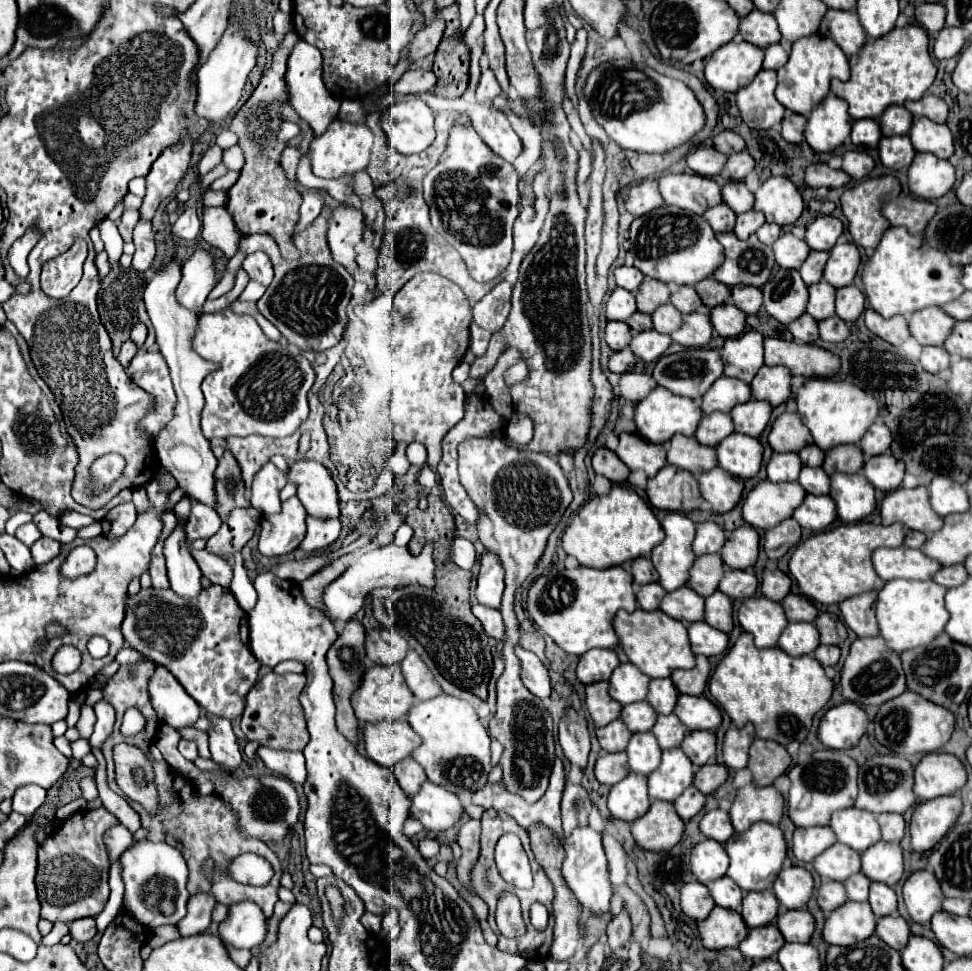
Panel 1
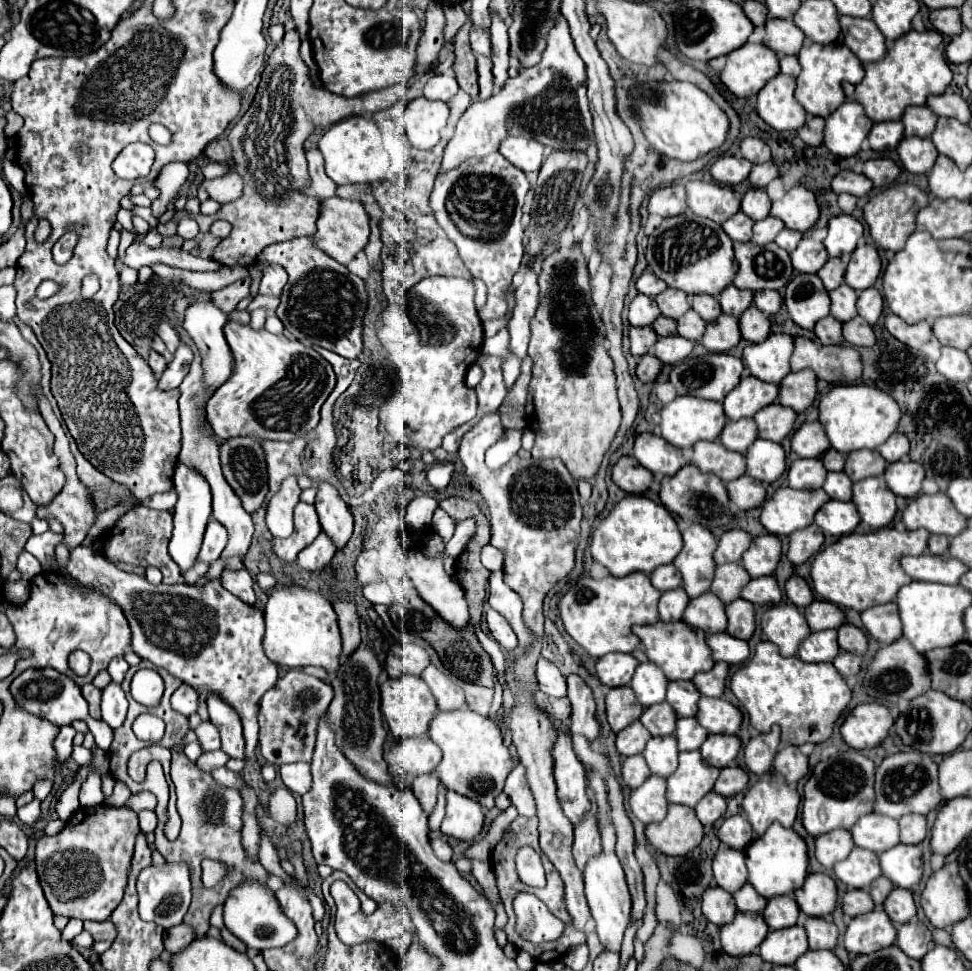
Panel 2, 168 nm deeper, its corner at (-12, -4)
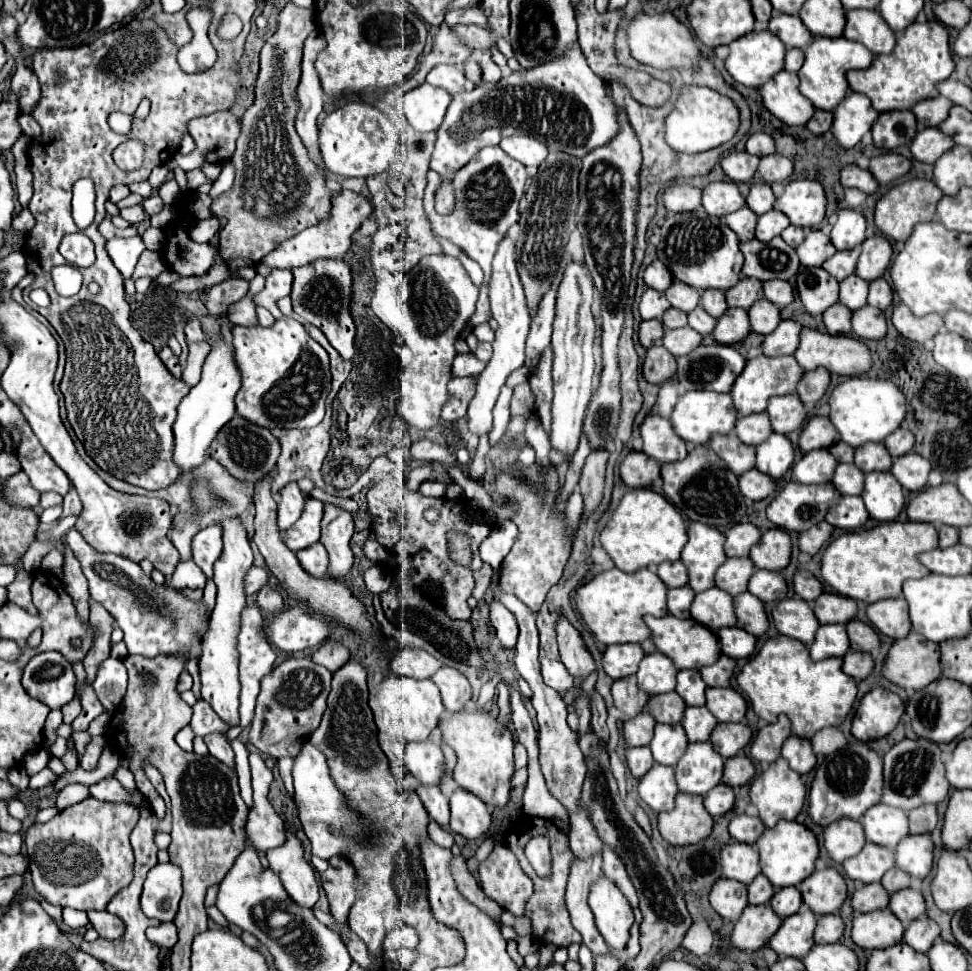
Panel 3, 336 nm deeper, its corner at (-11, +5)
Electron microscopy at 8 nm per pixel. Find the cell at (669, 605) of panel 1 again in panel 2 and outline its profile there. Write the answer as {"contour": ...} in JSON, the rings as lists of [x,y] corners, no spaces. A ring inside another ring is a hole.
{"contour":[[[706,592],[694,600],[690,600],[690,606],[684,612],[684,622],[692,628],[704,630],[706,634],[724,632],[726,630],[726,604],[720,602],[720,598],[712,592]]]}

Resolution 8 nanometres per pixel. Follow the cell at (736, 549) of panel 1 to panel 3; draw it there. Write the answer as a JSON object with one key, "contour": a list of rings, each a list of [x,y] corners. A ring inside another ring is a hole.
{"contour":[[[769,529],[761,535],[761,541],[753,545],[749,557],[755,561],[757,569],[779,571],[789,565],[791,559],[791,539],[783,529]]]}

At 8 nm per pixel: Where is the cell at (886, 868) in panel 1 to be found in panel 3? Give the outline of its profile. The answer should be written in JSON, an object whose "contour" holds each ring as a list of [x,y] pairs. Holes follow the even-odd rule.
{"contour":[[[907,835],[893,849],[895,867],[917,877],[925,879],[933,865],[933,841],[929,835]]]}

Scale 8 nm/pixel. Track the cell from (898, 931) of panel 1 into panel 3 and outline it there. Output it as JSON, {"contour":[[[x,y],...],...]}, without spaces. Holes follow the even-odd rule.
{"contour":[[[927,915],[911,921],[903,933],[903,941],[909,943],[919,953],[927,953],[937,937],[939,937],[939,925],[931,921]]]}

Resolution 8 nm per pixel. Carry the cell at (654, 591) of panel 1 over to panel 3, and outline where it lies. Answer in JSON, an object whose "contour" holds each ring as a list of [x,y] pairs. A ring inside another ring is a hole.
{"contour":[[[689,585],[669,589],[669,593],[667,593],[667,609],[669,609],[669,613],[675,615],[675,617],[681,617],[681,619],[691,617],[689,607],[691,607],[693,597],[695,597],[695,593],[693,593],[693,589]]]}

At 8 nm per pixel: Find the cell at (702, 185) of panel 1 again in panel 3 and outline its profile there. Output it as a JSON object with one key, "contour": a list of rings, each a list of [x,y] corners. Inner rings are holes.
{"contour":[[[709,183],[701,189],[701,207],[715,217],[725,217],[745,205],[743,195],[739,193],[737,185],[727,183]]]}

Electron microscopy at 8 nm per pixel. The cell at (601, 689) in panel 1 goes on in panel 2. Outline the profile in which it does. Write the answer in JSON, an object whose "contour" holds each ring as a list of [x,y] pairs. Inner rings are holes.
{"contour":[[[630,686],[612,688],[606,694],[606,716],[608,716],[608,724],[614,732],[624,730],[634,720],[638,720],[642,710],[644,708],[642,708],[642,704],[638,704],[634,690]]]}

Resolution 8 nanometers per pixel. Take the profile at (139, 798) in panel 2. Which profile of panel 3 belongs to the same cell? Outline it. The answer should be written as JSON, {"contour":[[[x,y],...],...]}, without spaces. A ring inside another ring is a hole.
{"contour":[[[107,777],[105,781],[91,785],[91,795],[95,799],[111,801],[111,803],[131,803],[133,807],[139,807],[139,809],[141,809],[141,805],[147,805],[145,795],[139,789],[129,791],[115,777]]]}

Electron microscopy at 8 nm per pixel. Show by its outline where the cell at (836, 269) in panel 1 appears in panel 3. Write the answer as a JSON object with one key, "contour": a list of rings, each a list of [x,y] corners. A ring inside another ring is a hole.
{"contour":[[[881,235],[869,237],[861,245],[861,255],[859,255],[855,273],[865,281],[879,279],[889,267],[891,255],[893,255],[893,249],[885,237]]]}

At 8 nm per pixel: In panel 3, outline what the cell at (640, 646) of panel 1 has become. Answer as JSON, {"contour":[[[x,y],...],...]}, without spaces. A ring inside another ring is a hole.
{"contour":[[[645,615],[643,621],[651,629],[651,639],[653,639],[655,647],[663,655],[667,655],[677,669],[701,669],[705,665],[713,665],[717,661],[717,657],[721,655],[715,633],[709,631],[707,627],[699,625],[693,619],[679,619],[679,617],[671,617],[671,615],[665,615],[665,617]]]}

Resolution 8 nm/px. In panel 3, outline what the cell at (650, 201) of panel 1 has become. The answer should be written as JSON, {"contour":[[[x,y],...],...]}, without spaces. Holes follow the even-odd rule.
{"contour":[[[671,183],[663,189],[661,199],[667,211],[695,211],[701,205],[701,189],[687,183]]]}

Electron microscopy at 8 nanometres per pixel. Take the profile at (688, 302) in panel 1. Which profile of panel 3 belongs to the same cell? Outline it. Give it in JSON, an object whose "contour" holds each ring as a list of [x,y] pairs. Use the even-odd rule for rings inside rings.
{"contour":[[[705,289],[701,293],[701,307],[711,315],[711,317],[721,317],[727,309],[727,303],[725,303],[725,293],[723,291],[717,291],[717,289]]]}

